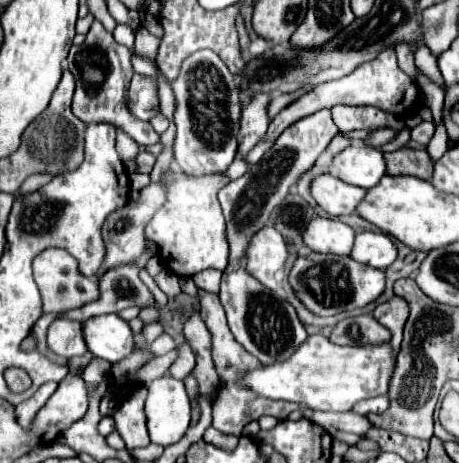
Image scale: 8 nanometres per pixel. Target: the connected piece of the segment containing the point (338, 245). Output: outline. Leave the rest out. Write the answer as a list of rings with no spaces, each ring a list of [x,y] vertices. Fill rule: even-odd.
[[[313,219],[305,233],[305,245],[315,253],[333,253],[333,255],[349,255],[355,241],[353,227],[345,225],[339,219]]]

